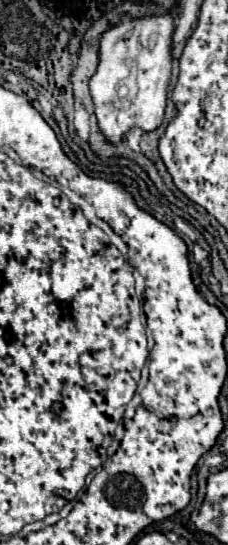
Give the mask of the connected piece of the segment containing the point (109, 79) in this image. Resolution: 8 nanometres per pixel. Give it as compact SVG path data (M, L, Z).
M122 16L122 24L102 34L100 66L90 80L90 92L96 104L98 126L110 142L118 144L122 140L122 134L134 126L142 128L144 132L150 132L160 126L164 108L166 108L166 86L170 80L170 68L172 68L172 58L170 58L172 32L174 32L172 16L156 16L156 18L142 18L142 20L130 20L128 16Z

